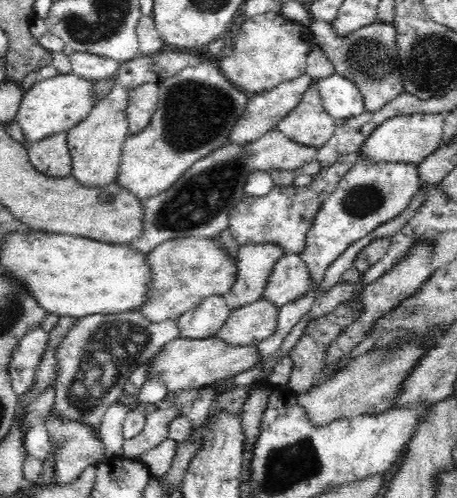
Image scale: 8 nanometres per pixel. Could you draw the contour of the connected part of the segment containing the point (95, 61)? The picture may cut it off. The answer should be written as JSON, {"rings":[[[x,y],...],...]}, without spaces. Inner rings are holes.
{"rings":[[[76,51],[70,55],[70,63],[72,66],[71,74],[92,82],[114,78],[121,65],[116,60],[98,54]]]}

